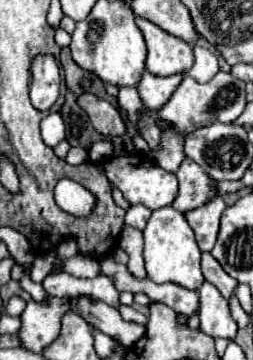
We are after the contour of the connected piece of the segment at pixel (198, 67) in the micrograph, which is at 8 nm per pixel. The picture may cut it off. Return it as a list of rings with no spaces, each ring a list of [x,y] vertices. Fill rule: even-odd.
[[[194,47],[194,65],[184,75],[190,75],[198,83],[206,83],[216,73],[218,73],[218,57],[214,53],[210,53],[208,49],[204,49],[204,47]]]

